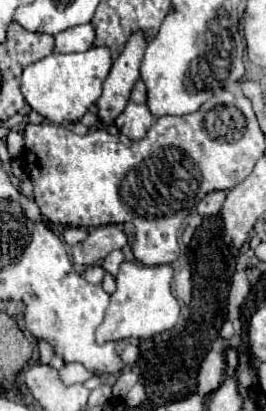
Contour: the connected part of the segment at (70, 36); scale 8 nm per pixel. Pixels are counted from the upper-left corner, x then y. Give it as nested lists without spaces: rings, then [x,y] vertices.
[[[92,23],[70,27],[70,29],[56,35],[56,49],[54,51],[62,51],[62,53],[88,51],[94,45],[94,37],[96,37],[96,31],[94,31]]]

